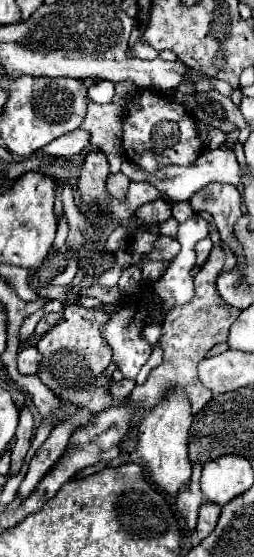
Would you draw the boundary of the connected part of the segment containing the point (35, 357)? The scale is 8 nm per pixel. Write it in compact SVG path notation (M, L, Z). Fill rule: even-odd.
M25 347L19 351L17 357L17 365L19 365L19 373L23 375L37 375L39 371L39 361L41 361L41 353L35 347Z

